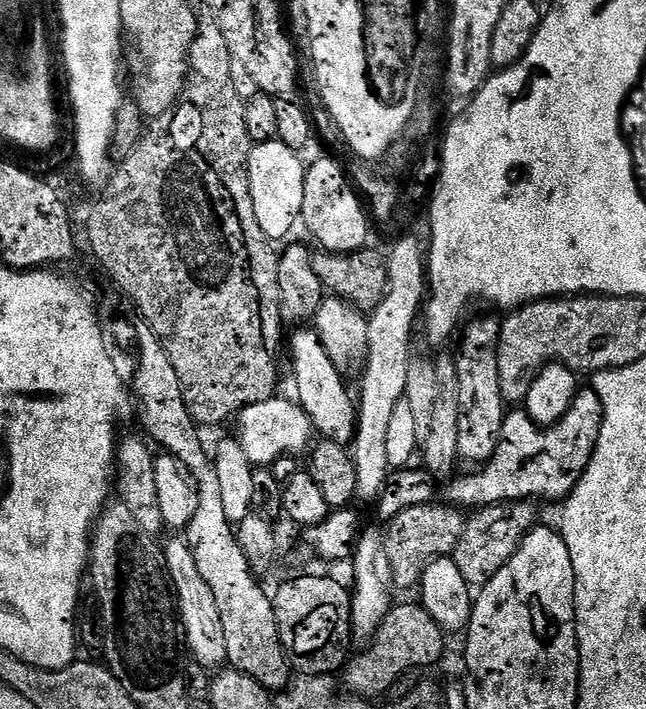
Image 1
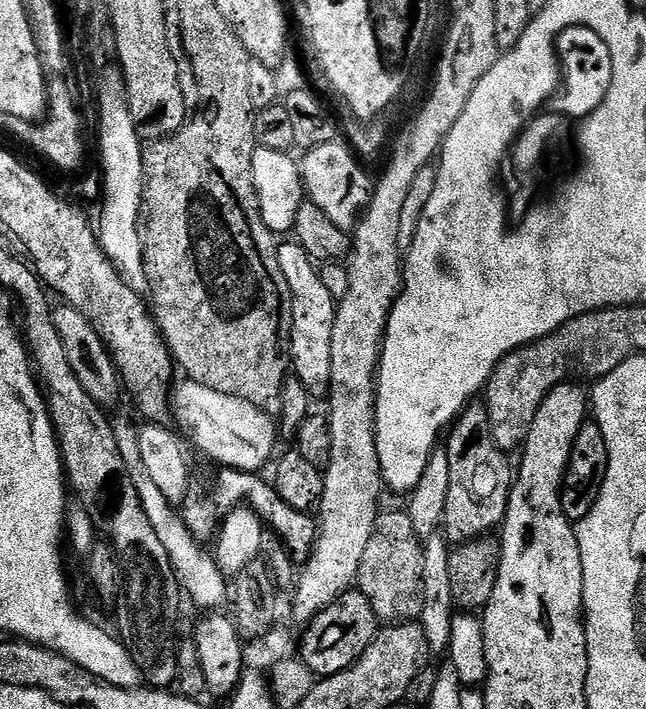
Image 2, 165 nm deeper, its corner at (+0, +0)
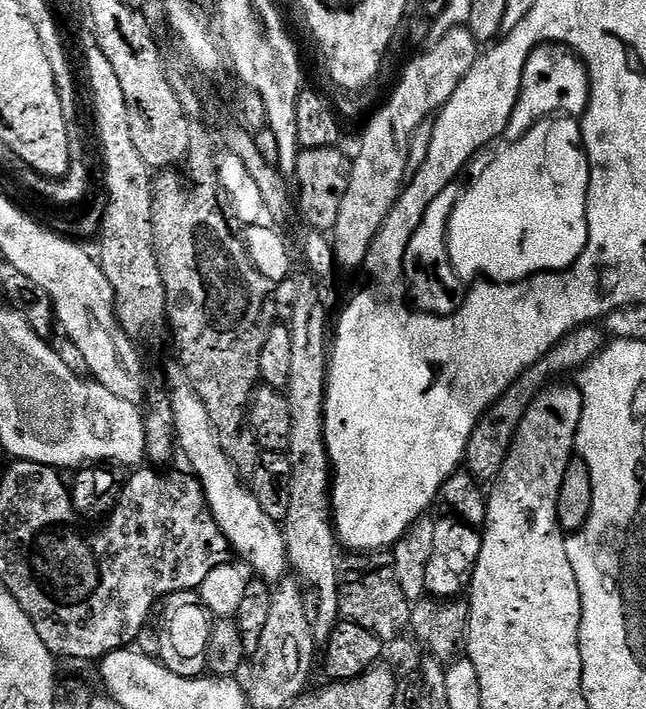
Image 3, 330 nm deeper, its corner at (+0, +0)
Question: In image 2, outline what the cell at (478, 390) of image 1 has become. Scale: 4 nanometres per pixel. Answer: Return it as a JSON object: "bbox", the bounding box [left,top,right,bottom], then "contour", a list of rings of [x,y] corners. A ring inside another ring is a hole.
{"bbox":[442,402,514,545],"contour":[[[473,402],[456,417],[446,436],[446,447],[449,452],[450,486],[447,491],[445,514],[442,529],[448,538],[449,545],[468,544],[472,540],[487,537],[491,528],[499,529],[504,522],[508,509],[508,495],[512,492],[514,464],[508,461],[509,453],[499,448],[494,442],[490,430],[488,409],[483,403]]]}

